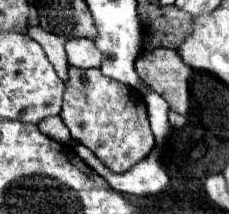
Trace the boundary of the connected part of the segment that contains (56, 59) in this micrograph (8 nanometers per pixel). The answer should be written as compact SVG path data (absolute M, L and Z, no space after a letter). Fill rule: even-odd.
M32 26L30 30L28 30L28 36L32 38L32 40L36 40L42 48L44 48L44 52L46 52L46 56L48 56L48 60L52 62L52 66L54 66L54 70L56 70L56 74L66 82L68 80L68 60L66 60L66 52L64 52L64 44L66 44L66 36L58 36L58 34L50 34L50 32L44 32L42 28L38 28L38 26Z

